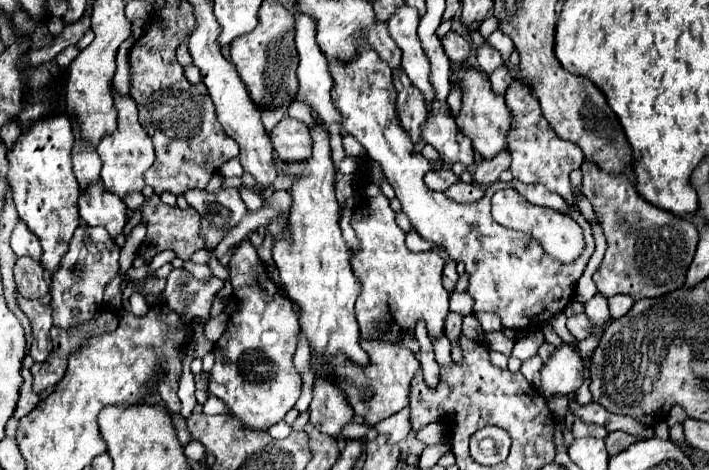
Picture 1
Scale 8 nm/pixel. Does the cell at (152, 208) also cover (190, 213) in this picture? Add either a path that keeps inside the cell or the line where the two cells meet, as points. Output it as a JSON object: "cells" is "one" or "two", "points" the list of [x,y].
{"cells":"one","points":[[148,216],[178,218]]}

